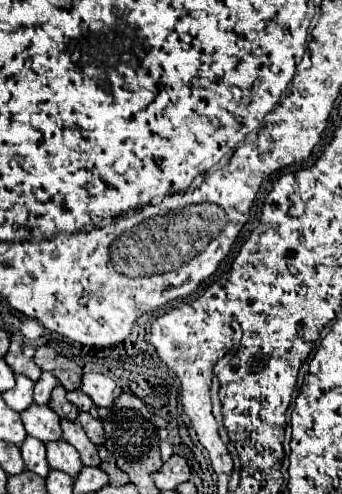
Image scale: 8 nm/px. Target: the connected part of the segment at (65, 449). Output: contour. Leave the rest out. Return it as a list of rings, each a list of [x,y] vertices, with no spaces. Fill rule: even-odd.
[[[47,442],[47,460],[53,470],[61,470],[73,478],[79,476],[83,462],[79,458],[79,452],[69,442]]]

